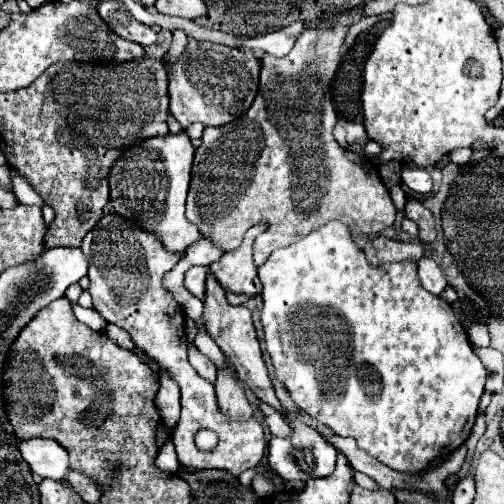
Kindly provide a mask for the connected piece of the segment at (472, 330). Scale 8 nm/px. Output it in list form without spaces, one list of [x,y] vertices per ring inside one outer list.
[[[472,323],[468,327],[468,337],[470,337],[472,345],[476,345],[476,347],[488,347],[490,345],[488,329],[486,329],[484,323]]]

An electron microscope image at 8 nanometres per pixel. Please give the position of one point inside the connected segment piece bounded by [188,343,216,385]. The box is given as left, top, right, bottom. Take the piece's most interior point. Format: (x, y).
(207, 369)

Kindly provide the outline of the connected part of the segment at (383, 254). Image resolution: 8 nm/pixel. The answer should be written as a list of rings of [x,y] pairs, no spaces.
[[[376,237],[364,245],[364,253],[370,265],[384,265],[394,261],[418,263],[424,257],[424,245],[420,241],[402,243],[388,237]]]

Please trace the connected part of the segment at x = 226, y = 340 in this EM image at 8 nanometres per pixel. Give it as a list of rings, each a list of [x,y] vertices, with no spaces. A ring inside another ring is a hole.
[[[208,271],[208,281],[206,281],[206,297],[204,297],[204,325],[208,325],[208,333],[212,333],[212,339],[216,341],[216,345],[222,349],[222,353],[226,355],[226,359],[230,357],[236,375],[240,377],[242,383],[246,383],[246,387],[250,387],[256,397],[268,405],[272,405],[274,409],[282,411],[280,401],[276,399],[272,381],[268,377],[264,359],[262,359],[262,351],[260,351],[260,343],[256,339],[256,329],[252,325],[252,313],[246,307],[234,307],[226,301],[226,291],[220,287],[220,283],[216,281],[216,277]]]

